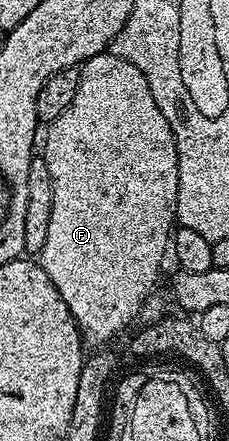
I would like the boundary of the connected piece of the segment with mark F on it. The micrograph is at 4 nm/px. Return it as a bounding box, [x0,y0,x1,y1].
[38,51,178,347]

